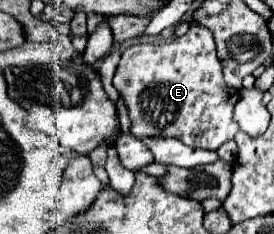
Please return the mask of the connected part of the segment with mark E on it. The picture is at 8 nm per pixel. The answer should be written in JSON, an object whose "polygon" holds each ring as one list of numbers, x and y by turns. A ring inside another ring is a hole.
{"polygon":[[192,25,186,35,166,43,138,43,128,47,116,67,114,87,118,89,120,97,124,97,128,115,132,119,132,135,140,141,150,137,174,137,190,147,218,149,226,141,234,139,234,135,240,131,238,123,234,121,234,107,240,99,240,91,224,83,222,65,216,57,216,45,206,27]]}

